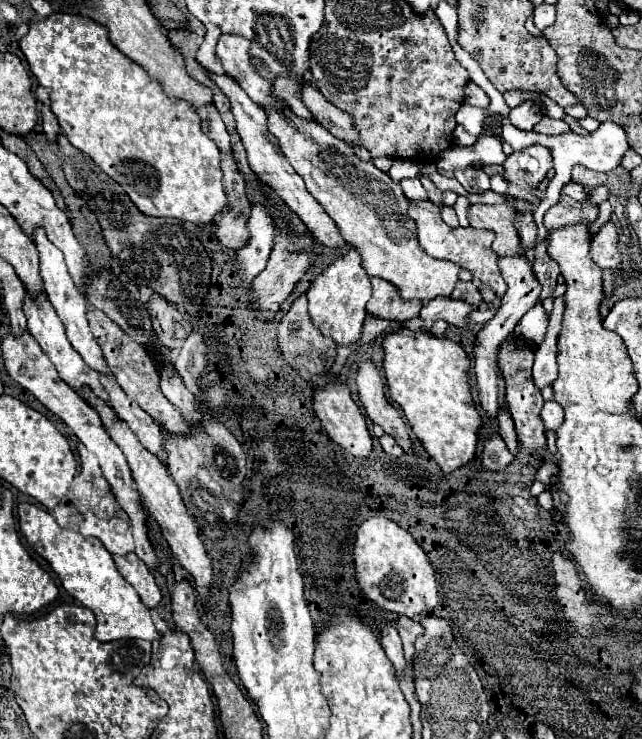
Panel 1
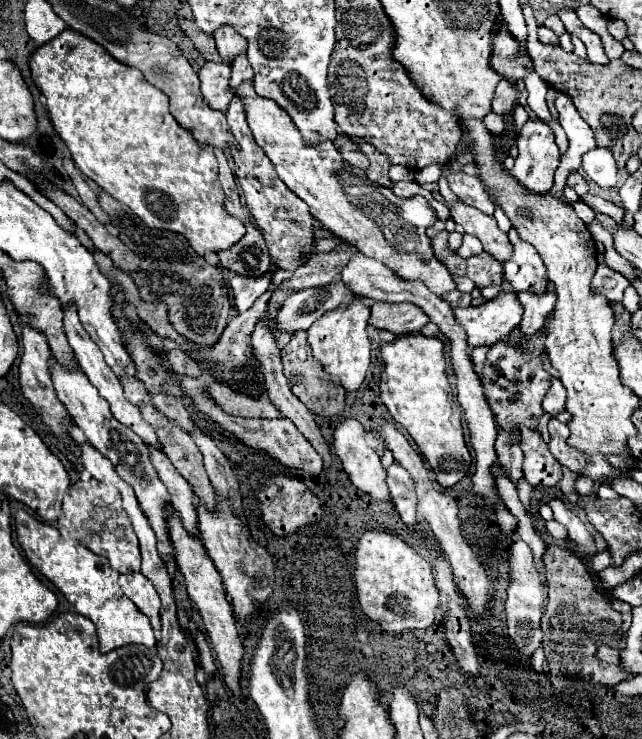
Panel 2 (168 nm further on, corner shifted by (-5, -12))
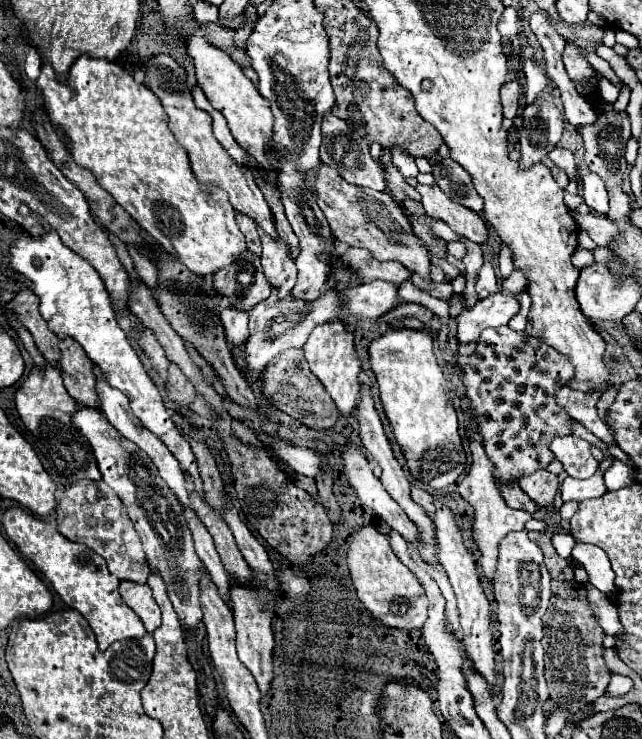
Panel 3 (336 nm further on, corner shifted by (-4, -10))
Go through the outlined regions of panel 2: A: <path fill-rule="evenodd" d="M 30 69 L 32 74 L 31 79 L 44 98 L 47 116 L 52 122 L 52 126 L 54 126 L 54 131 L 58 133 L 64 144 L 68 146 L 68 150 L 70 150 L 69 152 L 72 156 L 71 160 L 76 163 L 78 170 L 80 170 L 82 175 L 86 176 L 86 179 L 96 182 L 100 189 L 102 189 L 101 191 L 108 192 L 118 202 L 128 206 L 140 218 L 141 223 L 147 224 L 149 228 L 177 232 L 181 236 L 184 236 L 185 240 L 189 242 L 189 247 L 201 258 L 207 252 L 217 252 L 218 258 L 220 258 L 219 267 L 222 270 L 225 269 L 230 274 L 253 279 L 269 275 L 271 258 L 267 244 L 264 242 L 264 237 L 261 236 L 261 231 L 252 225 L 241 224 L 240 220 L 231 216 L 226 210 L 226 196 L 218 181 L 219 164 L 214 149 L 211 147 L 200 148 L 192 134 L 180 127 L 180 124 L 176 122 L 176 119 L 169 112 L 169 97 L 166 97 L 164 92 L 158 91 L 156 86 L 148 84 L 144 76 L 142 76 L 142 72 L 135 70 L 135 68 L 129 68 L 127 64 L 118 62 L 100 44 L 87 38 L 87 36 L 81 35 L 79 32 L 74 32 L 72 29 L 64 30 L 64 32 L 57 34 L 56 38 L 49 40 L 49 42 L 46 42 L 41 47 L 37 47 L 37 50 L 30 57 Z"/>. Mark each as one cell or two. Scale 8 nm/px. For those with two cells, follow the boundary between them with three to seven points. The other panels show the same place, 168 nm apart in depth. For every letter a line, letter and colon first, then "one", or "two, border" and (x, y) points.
A: two, border (245, 225), (242, 237), (226, 250), (217, 252)

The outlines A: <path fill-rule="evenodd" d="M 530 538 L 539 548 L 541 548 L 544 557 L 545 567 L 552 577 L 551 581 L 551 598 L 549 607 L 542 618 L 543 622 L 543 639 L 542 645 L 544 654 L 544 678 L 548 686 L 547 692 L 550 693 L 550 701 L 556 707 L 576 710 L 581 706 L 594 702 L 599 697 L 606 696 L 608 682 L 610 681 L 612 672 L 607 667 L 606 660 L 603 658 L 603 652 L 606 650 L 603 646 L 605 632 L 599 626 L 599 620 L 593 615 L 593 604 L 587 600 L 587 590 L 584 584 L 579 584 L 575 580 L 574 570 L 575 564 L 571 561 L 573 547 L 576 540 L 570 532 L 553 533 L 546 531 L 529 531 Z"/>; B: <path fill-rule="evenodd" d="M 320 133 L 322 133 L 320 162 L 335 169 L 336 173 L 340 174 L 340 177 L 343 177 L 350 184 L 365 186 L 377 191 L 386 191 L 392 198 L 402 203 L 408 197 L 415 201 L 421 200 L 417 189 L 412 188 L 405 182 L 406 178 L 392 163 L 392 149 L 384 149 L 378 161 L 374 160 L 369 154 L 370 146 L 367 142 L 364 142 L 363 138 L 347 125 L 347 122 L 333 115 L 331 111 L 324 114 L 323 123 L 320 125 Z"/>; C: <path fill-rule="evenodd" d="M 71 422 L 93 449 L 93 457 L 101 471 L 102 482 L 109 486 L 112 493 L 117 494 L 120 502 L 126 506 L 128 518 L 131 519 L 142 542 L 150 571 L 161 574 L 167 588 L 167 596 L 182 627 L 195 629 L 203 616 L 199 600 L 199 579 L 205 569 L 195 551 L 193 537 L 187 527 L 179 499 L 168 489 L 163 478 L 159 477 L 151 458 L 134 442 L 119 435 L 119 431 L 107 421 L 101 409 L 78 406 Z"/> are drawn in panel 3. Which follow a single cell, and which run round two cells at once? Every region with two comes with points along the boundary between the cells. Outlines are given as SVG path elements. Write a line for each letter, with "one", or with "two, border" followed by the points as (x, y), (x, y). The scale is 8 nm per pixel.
A: two, border (551, 534), (550, 541), (554, 550), (560, 556), (570, 559)
B: two, border (378, 161), (383, 170), (386, 190)
C: one

